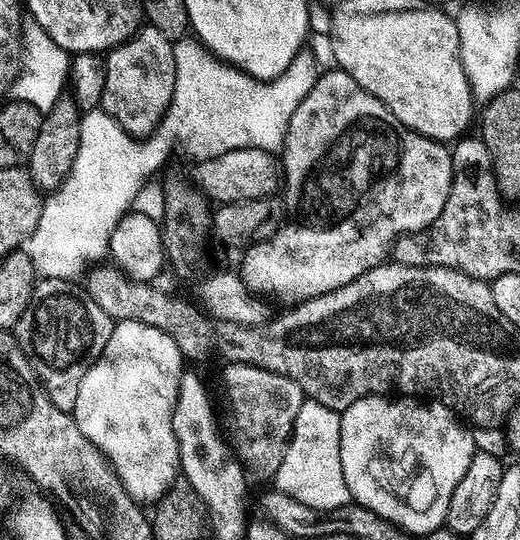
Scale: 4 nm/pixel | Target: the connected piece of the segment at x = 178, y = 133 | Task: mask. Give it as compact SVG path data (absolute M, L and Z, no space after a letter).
M196 39L173 42L173 54L177 78L165 118L151 136L142 141L117 133L113 153L109 153L109 169L117 169L117 157L121 157L121 169L125 169L133 157L137 157L137 169L141 169L145 161L149 161L149 165L164 166L176 145L192 159L218 157L236 149L262 149L276 154L285 147L287 127L295 107L299 107L319 76L317 61L308 51L297 53L285 73L273 81L257 81L240 69L218 61Z

